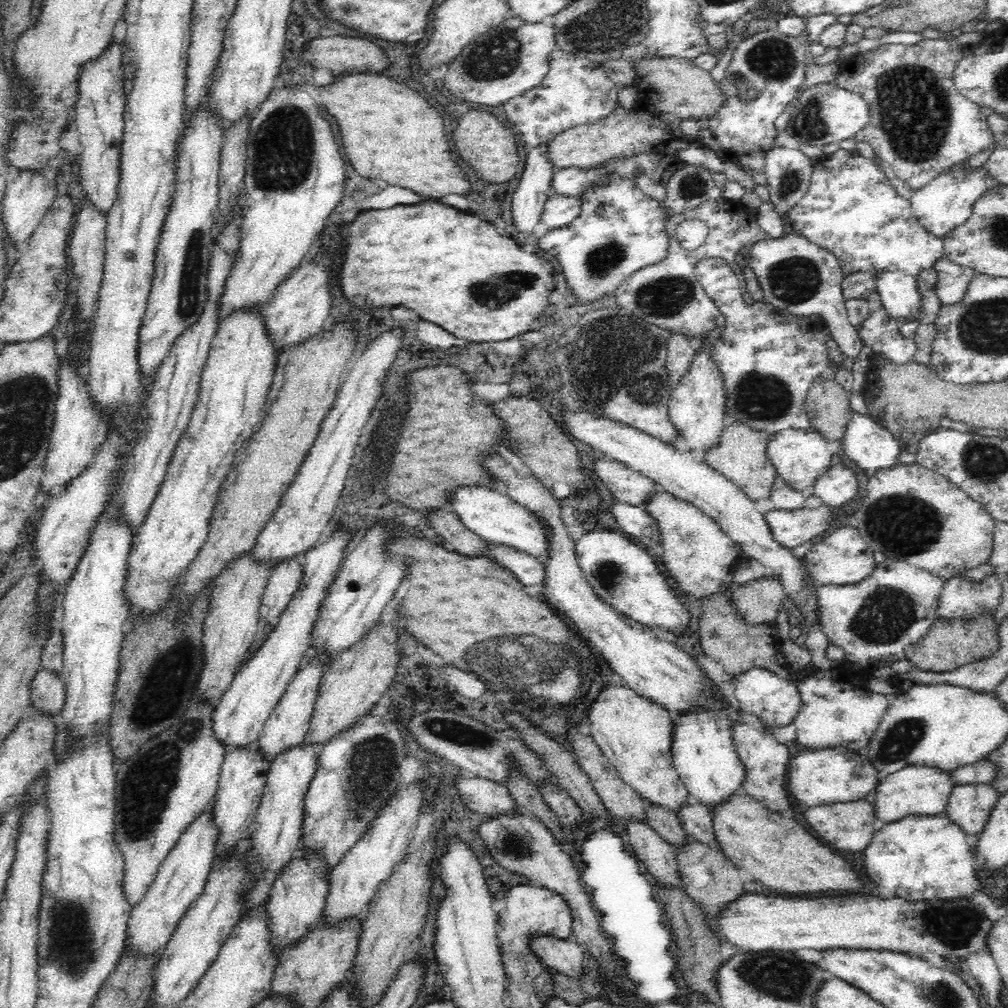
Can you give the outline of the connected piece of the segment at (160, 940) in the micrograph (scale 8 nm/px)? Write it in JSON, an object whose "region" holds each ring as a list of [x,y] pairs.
{"region":[[[212,800],[200,812],[200,816],[188,824],[184,834],[178,838],[176,846],[160,866],[159,874],[156,876],[157,880],[130,912],[126,948],[131,948],[137,954],[140,952],[161,954],[190,903],[204,890],[206,880],[212,870],[212,863],[217,858],[220,836],[221,831],[217,826],[215,806]]]}

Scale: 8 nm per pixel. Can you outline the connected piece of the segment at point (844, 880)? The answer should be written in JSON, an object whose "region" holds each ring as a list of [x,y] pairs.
{"region":[[[742,794],[730,796],[728,802],[711,810],[716,837],[726,857],[740,869],[750,870],[755,881],[782,890],[782,894],[806,897],[808,894],[854,894],[864,882],[854,870],[854,864],[844,860],[837,850],[810,834],[791,816],[765,808],[754,797]]]}

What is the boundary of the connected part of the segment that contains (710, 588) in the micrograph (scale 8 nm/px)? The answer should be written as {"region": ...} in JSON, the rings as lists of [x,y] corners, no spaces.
{"region":[[[657,489],[645,507],[658,521],[658,527],[662,531],[662,564],[665,566],[665,573],[668,572],[668,576],[675,581],[676,591],[702,600],[719,590],[729,588],[734,572],[748,557],[711,516],[692,503],[680,500],[661,489]]]}

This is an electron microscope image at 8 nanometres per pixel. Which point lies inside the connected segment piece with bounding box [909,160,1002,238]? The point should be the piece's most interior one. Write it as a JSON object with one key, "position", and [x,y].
{"position":[946,201]}

